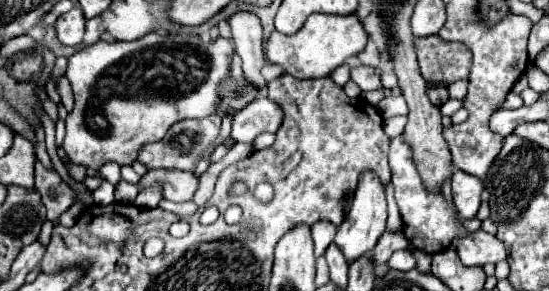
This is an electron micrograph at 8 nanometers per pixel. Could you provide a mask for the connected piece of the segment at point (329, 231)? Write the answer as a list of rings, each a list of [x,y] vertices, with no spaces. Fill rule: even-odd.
[[[318,221],[312,225],[312,241],[314,241],[314,255],[320,257],[326,253],[328,245],[332,243],[336,233],[336,225],[328,223],[328,221]]]

